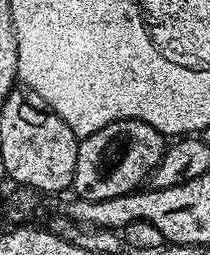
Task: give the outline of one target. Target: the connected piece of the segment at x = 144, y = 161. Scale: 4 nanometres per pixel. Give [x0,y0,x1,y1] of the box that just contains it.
[72,117,166,201]

